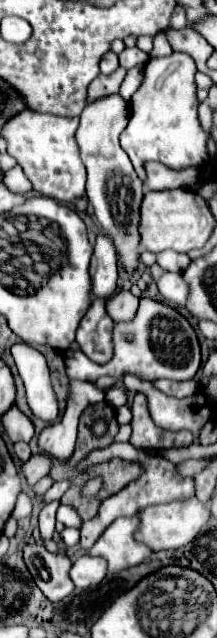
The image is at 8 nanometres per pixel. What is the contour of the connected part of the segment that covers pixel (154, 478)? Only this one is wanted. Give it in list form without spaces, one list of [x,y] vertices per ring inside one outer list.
[[[113,443],[113,445],[105,447],[105,449],[93,450],[81,461],[78,470],[83,471],[88,465],[99,463],[101,451],[105,453],[105,459],[117,455],[117,457],[121,457],[121,459],[139,463],[139,465],[143,467],[143,473],[141,473],[139,479],[135,479],[133,483],[129,483],[127,487],[123,487],[121,493],[111,495],[109,499],[105,499],[105,501],[101,503],[101,507],[99,507],[99,513],[97,513],[93,519],[89,519],[89,521],[83,523],[83,527],[81,527],[81,545],[83,545],[85,551],[99,539],[99,535],[101,535],[117,517],[131,517],[131,515],[135,515],[137,511],[141,511],[141,509],[145,509],[145,507],[149,507],[149,505],[169,503],[169,501],[187,501],[187,499],[195,497],[195,481],[193,481],[193,477],[181,477],[181,475],[177,473],[177,465],[175,465],[175,463],[171,463],[171,461],[165,459],[165,457],[161,457],[159,453],[151,453],[151,451],[147,451],[147,449],[137,449],[137,447],[133,447],[131,443],[125,443],[123,447],[121,447],[121,443]]]

